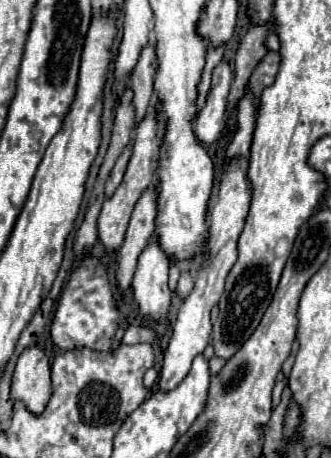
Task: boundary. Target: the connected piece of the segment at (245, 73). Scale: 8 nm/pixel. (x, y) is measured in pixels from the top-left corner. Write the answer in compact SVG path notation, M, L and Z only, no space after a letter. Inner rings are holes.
M271 23L267 27L251 25L249 33L241 41L241 47L239 47L237 57L235 57L235 79L233 79L233 85L231 85L229 107L237 105L237 101L243 95L243 89L245 89L245 85L247 85L247 81L249 81L255 65L257 65L257 61L265 57L267 47L263 45L263 41L265 41L265 37L267 37L267 33L271 29L273 29Z

